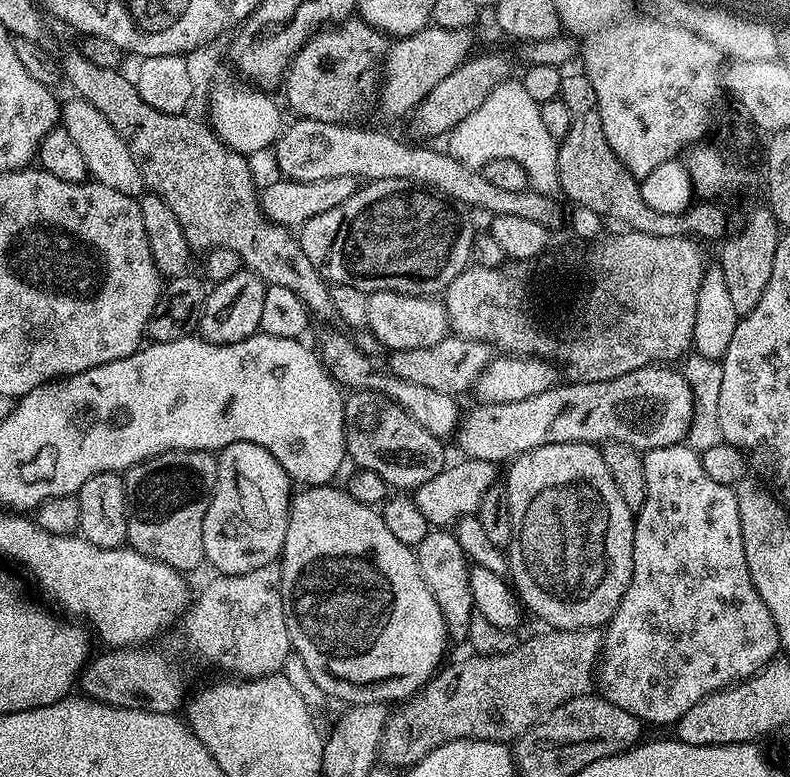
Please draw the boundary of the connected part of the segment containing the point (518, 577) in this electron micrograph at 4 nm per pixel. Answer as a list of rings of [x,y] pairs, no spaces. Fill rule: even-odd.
[[[547,444],[538,446],[529,452],[523,452],[515,457],[507,465],[508,484],[508,509],[512,519],[512,543],[507,545],[506,555],[508,558],[508,570],[510,584],[517,596],[520,597],[521,605],[529,613],[532,612],[540,620],[545,620],[549,629],[557,628],[600,628],[607,625],[612,615],[618,610],[622,602],[622,594],[630,586],[630,578],[634,570],[634,530],[636,521],[633,509],[622,502],[622,494],[618,494],[618,486],[614,486],[614,478],[610,478],[610,470],[606,470],[606,462],[602,462],[600,448],[595,444]]]

